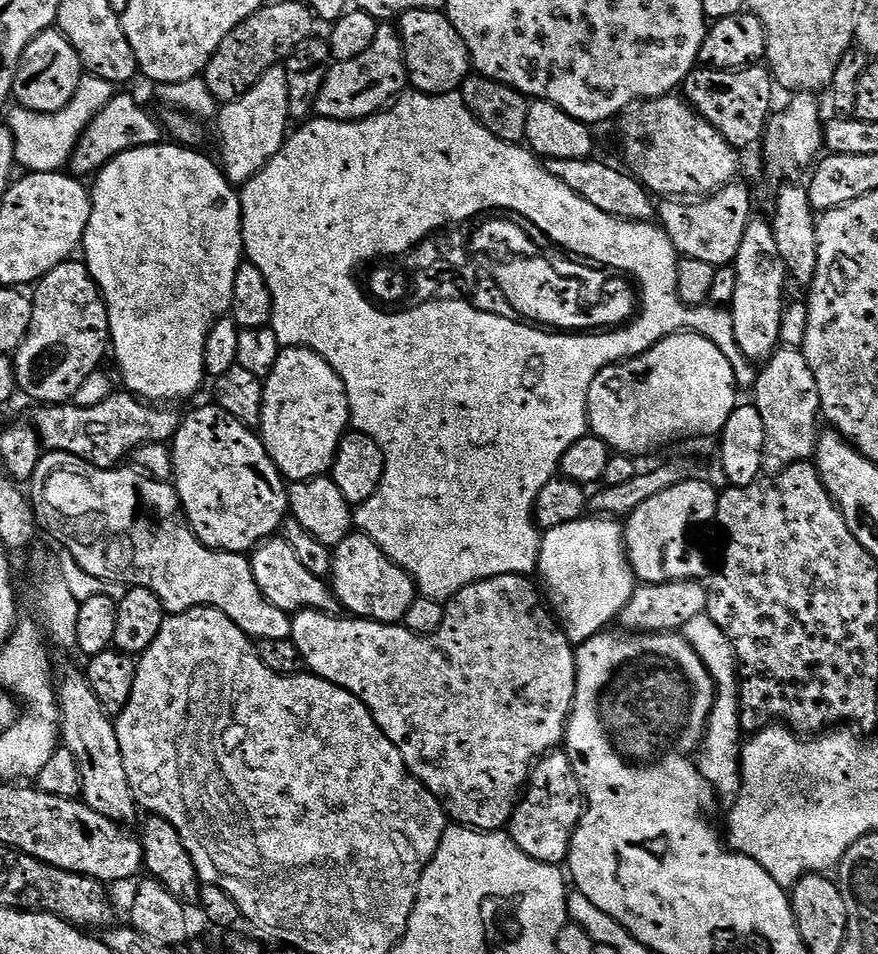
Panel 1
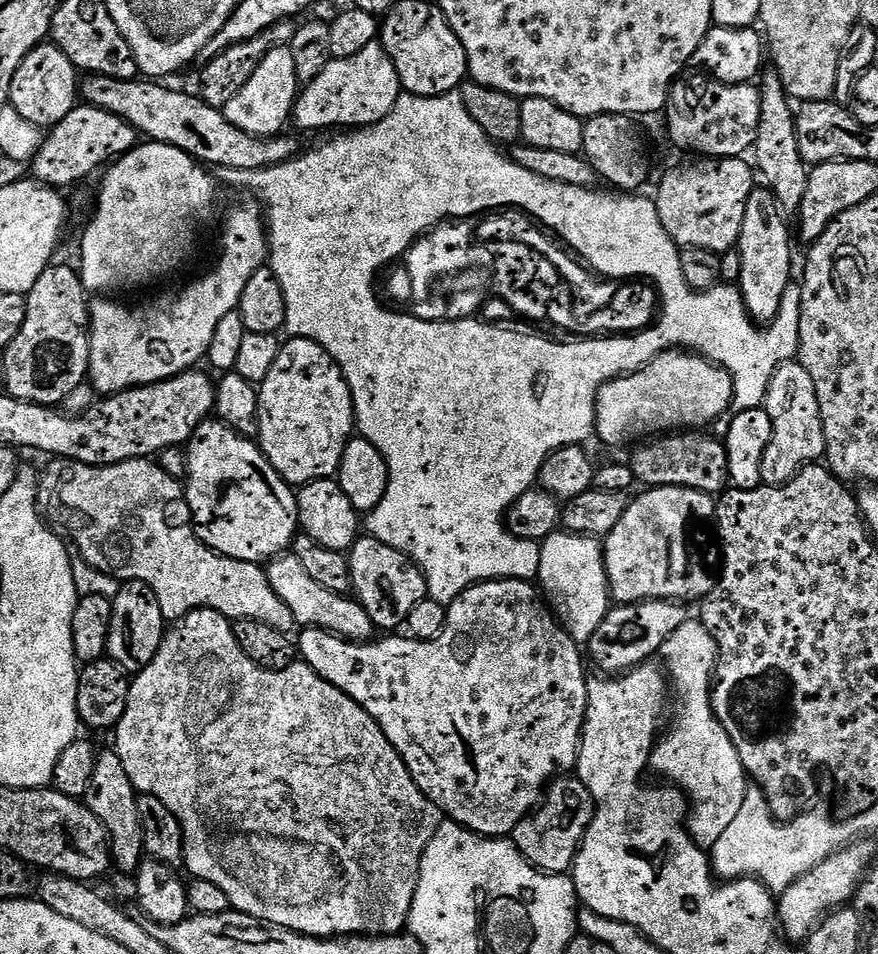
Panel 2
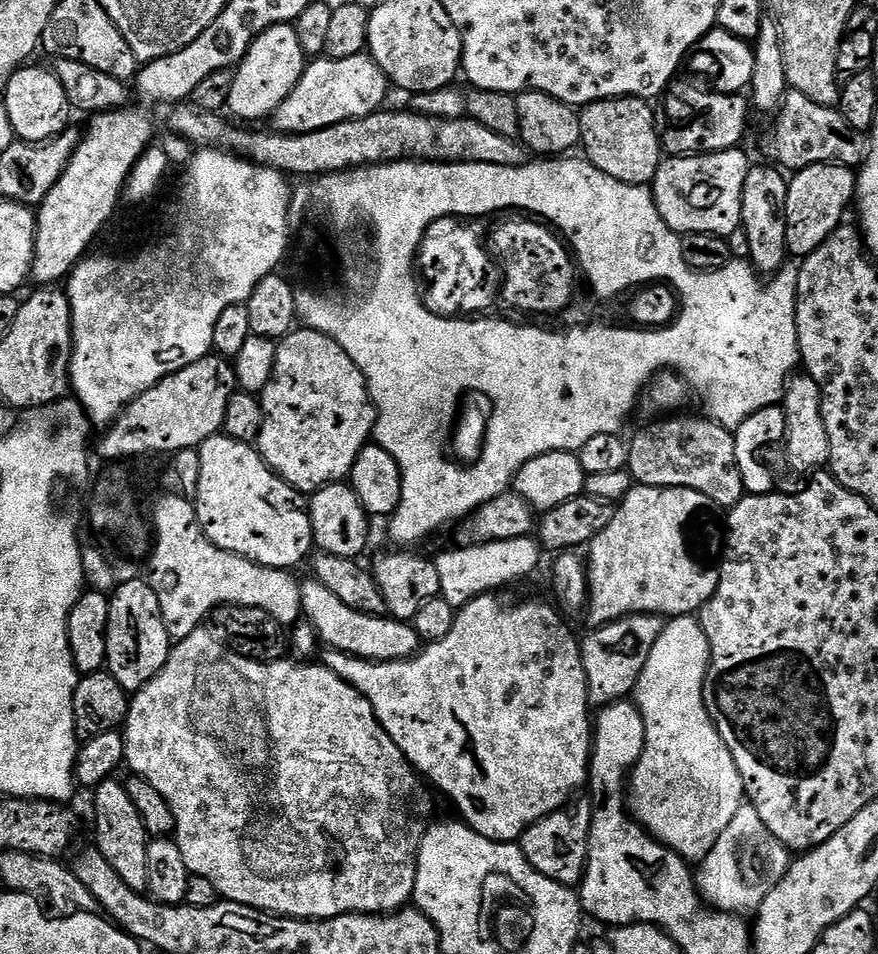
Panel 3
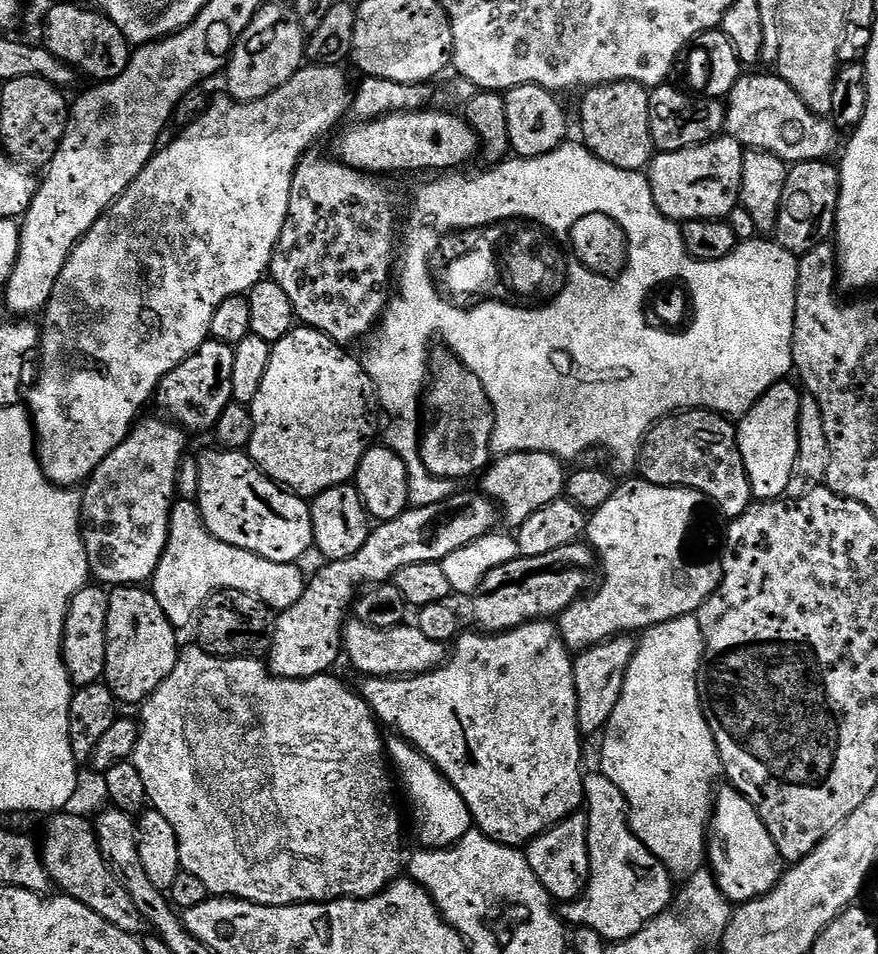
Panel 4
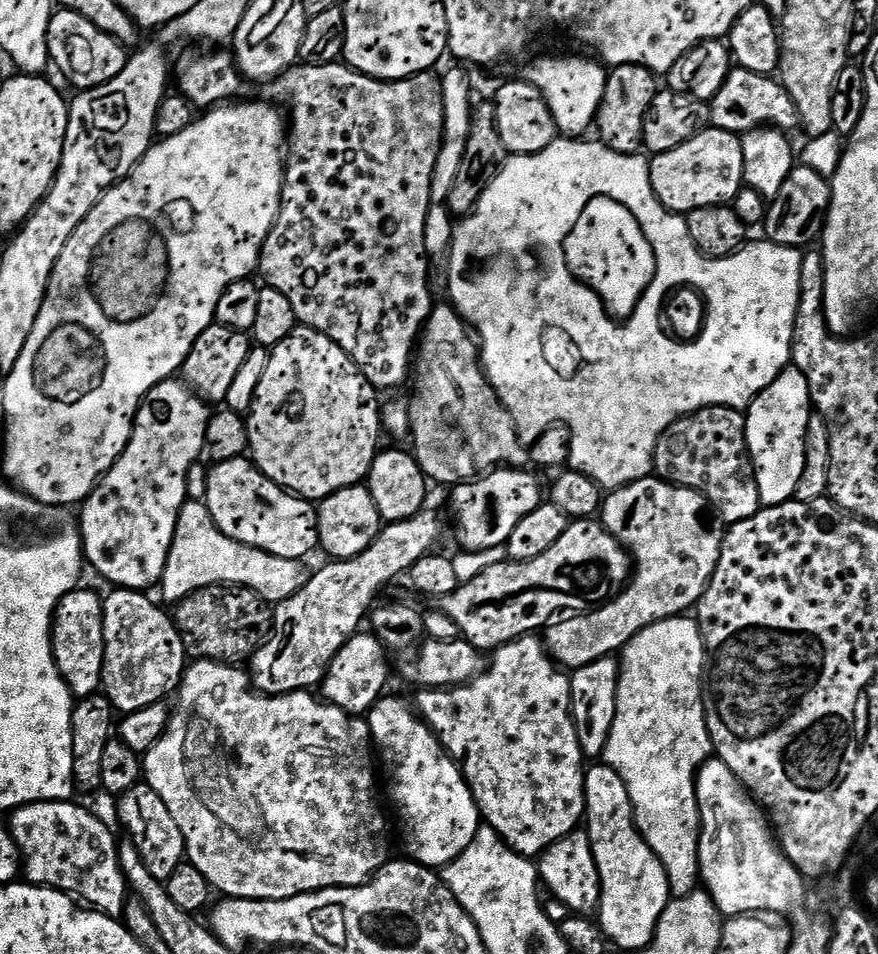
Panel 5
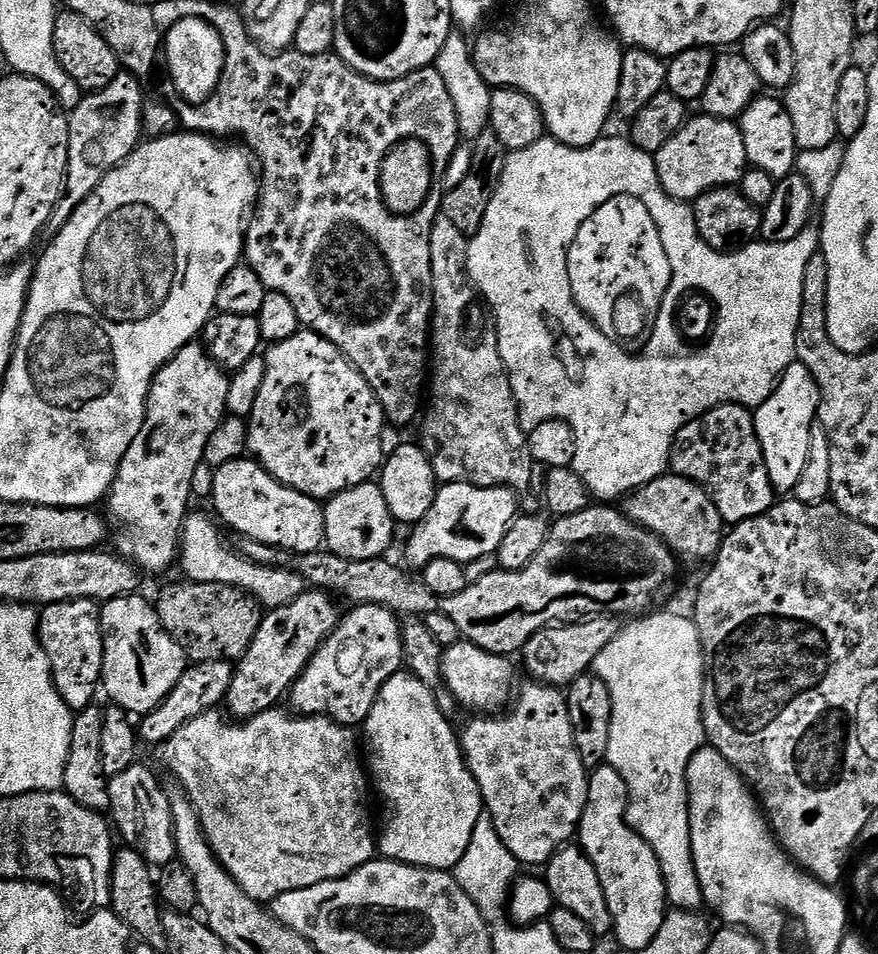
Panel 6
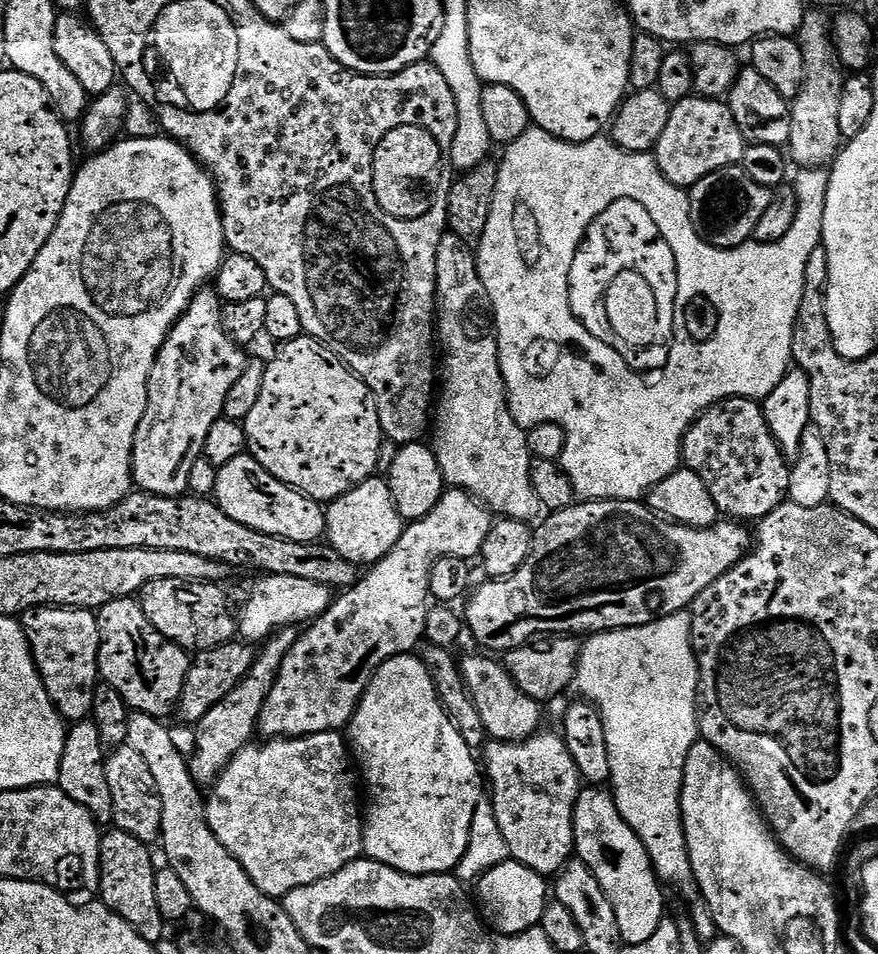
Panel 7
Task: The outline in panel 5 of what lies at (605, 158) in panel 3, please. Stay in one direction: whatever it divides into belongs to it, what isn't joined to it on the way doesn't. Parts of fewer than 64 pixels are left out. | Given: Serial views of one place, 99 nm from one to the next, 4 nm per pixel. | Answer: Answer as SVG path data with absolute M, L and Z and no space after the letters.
M627 64L609 71L606 92L597 116L596 130L599 130L601 143L619 153L635 155L641 151L644 139L645 116L660 91L657 75L648 68L637 64Z

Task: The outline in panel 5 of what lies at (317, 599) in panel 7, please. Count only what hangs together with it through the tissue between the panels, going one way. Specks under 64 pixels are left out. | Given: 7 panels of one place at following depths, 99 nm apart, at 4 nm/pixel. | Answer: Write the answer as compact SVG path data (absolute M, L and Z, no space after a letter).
M187 499L174 530L174 542L166 562L162 589L166 599L183 602L193 592L215 584L239 584L242 588L254 590L266 601L279 602L298 594L298 590L306 586L310 575L310 568L306 565L304 560L278 558L222 534L207 504Z

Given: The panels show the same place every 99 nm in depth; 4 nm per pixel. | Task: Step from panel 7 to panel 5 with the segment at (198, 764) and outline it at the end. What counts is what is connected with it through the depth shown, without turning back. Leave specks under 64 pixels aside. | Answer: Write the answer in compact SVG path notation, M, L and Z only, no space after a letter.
M425 510L414 514L408 520L393 520L385 523L376 541L362 554L349 560L332 560L317 572L315 569L309 575L306 586L298 590L298 594L275 605L272 632L264 645L252 655L250 661L251 687L265 696L285 696L291 692L315 689L315 684L317 687L328 673L330 662L334 662L338 650L342 650L342 646L346 646L349 638L361 631L363 624L360 623L363 620L365 623L366 617L377 603L376 595L395 576L400 576L403 572L405 575L422 557L429 555L435 549L432 547L439 542L443 532L444 524L440 521L439 514Z

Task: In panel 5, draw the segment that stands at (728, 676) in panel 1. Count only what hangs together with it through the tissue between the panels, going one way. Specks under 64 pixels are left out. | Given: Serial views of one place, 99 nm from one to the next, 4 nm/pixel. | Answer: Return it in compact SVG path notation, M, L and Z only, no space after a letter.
M691 615L675 616L669 620L660 620L656 624L646 626L622 649L619 657L620 681L618 682L618 706L614 714L614 726L610 730L610 742L606 746L602 760L608 767L626 782L626 790L632 799L632 814L636 821L636 829L640 836L654 850L654 854L662 862L662 866L668 875L668 891L673 897L691 896L701 887L700 878L700 807L696 801L696 774L700 771L706 761L713 755L712 739L708 733L708 723L704 717L704 690L702 681L706 676L706 653L704 650L704 639L700 633L700 626Z

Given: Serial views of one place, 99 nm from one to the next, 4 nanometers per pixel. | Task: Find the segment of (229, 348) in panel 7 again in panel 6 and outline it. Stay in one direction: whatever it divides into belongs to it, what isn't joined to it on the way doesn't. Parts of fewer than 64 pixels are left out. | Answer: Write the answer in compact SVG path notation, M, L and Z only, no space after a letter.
M200 342L187 344L178 350L178 354L161 366L152 379L142 430L138 430L138 438L130 442L130 450L126 450L106 497L106 505L112 511L111 519L125 524L125 528L116 536L115 551L145 573L164 572L171 564L177 563L180 534L184 518L190 511L188 500L193 499L194 470L204 463L206 442L210 442L210 434L214 434L218 422L222 422L228 412L226 394L229 379L229 373L212 359L208 349Z

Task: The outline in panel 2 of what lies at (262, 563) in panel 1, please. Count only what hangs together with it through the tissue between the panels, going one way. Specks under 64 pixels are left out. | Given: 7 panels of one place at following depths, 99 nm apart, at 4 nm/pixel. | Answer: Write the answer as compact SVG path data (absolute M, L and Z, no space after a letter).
M285 554L267 561L266 571L270 586L274 586L274 594L278 594L278 598L282 598L282 602L286 602L286 607L290 609L290 614L294 614L297 625L321 628L327 632L333 632L343 640L367 642L373 639L372 619L370 614L366 614L360 601L348 594L326 590L326 586L314 582L314 578L310 578L310 574L306 574L302 562L298 562L298 558L294 554Z

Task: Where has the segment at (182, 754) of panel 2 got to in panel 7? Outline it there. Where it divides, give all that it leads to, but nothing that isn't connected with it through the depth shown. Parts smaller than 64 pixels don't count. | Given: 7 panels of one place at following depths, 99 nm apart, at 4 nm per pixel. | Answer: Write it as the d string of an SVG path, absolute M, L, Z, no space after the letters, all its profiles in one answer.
M339 731L319 732L309 736L293 736L291 738L272 738L267 742L260 743L264 744L253 742L247 748L243 748L211 785L212 793L209 791L206 796L208 825L210 830L214 830L218 842L222 842L222 846L226 846L226 850L230 850L230 854L234 854L234 858L238 858L238 862L242 862L242 870L246 870L246 874L250 874L254 886L258 886L258 890L262 890L262 894L283 898L302 886L310 886L314 882L338 874L338 870L342 870L348 864L353 864L355 860L364 856L362 792L358 787L358 772L354 767L353 757L350 755L350 745Z

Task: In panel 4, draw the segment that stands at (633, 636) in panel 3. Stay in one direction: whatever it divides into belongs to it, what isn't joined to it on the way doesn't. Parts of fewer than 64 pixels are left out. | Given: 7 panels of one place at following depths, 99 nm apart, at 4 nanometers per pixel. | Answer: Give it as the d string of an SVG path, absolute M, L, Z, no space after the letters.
M621 634L604 640L592 648L583 649L575 657L576 665L576 697L580 710L580 730L585 737L603 733L608 726L608 719L620 701L624 689L624 679L632 656L636 653L637 641L631 635Z

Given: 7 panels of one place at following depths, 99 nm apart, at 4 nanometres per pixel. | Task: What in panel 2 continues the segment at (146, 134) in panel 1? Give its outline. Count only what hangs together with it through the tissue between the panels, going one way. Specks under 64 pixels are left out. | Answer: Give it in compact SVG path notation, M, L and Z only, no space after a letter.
M81 103L43 137L39 150L30 161L30 172L39 183L65 190L71 184L86 179L91 172L99 173L109 162L135 148L137 143L138 133L134 126L130 126L130 122L118 118L118 114L110 114L106 110Z

